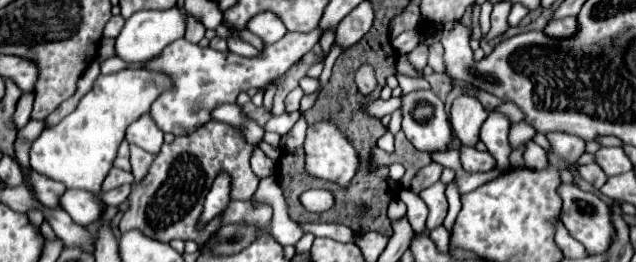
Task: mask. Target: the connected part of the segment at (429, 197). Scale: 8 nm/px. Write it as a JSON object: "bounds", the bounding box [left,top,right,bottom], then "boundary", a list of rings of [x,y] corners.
{"bounds":[420,182,448,232],"boundary":[[[436,182],[430,188],[426,188],[426,190],[420,192],[420,198],[428,206],[428,220],[426,220],[426,230],[428,232],[434,230],[434,228],[438,228],[442,224],[442,220],[446,218],[448,202],[446,202],[444,190],[446,190],[446,186],[442,182]]]}

